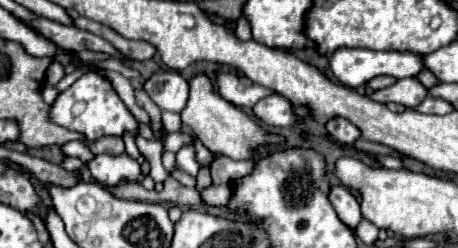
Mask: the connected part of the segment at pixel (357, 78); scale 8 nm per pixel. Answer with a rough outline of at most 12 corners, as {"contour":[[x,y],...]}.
{"contour":[[342,47],[334,77],[360,87],[378,75],[416,77],[424,57],[410,51]]}

